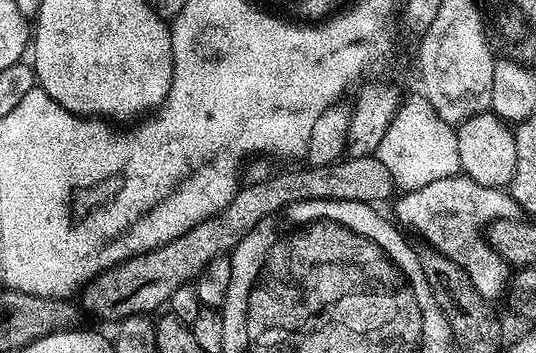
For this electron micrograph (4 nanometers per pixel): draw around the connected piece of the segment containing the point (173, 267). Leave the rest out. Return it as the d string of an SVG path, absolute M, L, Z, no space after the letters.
M377 155L356 160L344 158L337 164L305 171L282 172L279 176L258 180L247 188L246 185L239 187L232 202L228 202L228 206L224 206L220 214L202 220L200 226L192 226L188 234L180 234L180 238L156 250L121 260L116 266L104 269L99 276L88 281L80 292L81 307L87 313L90 311L98 320L114 320L113 322L127 320L129 316L157 313L169 305L172 294L176 294L180 286L193 284L217 256L233 252L234 247L253 228L263 227L269 221L266 219L276 215L281 208L282 211L288 210L292 205L303 204L306 200L347 200L382 206L385 200L393 201L396 196L392 173L388 166L384 166L384 162L378 160Z

